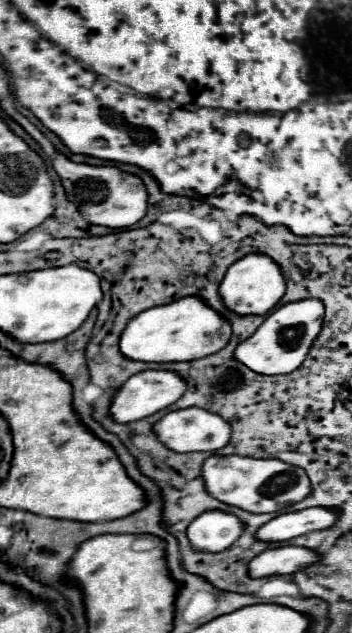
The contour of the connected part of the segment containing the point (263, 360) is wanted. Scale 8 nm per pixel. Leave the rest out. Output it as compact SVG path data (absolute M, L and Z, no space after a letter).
M305 299L287 303L269 313L263 325L235 349L235 361L259 375L287 375L295 371L307 357L315 337L323 325L323 303L317 299Z

